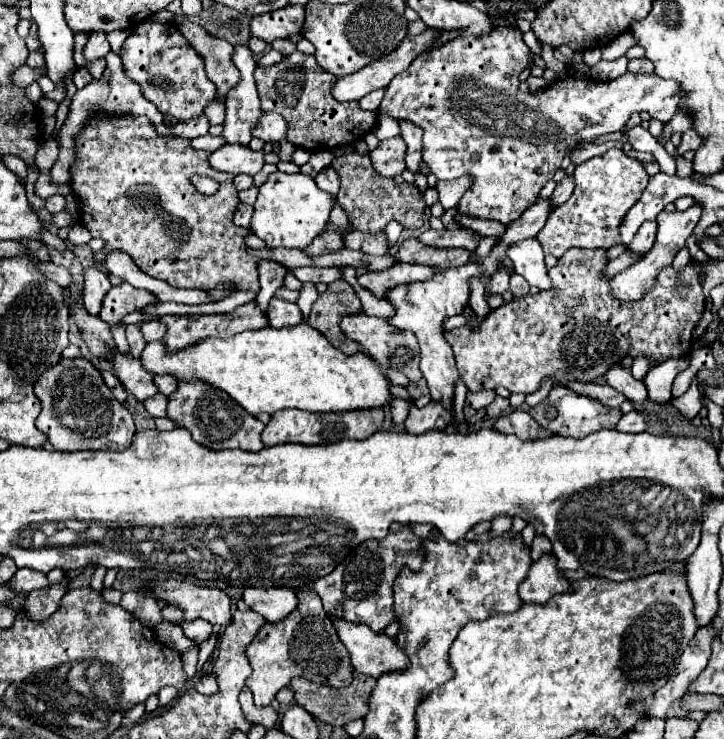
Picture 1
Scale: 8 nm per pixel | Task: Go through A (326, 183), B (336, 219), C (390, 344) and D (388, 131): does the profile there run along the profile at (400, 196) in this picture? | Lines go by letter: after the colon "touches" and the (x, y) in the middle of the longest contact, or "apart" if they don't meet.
A: touches (339, 178)
B: touches (345, 213)
C: apart
D: apart

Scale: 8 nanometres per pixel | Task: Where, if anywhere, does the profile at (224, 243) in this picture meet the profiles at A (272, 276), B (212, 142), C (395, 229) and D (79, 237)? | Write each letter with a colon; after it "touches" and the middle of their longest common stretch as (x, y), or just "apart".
A: touches (258, 277)
B: touches (197, 148)
C: apart
D: touches (87, 228)

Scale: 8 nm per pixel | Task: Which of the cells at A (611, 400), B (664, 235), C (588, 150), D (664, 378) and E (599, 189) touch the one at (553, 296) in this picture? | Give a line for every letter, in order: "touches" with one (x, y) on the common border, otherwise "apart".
A: touches (579, 381)
B: touches (644, 295)
C: apart
D: touches (670, 359)
E: touches (582, 247)

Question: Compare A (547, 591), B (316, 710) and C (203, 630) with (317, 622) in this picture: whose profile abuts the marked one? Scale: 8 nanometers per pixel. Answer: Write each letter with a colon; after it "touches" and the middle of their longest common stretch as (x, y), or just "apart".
A: apart
B: touches (322, 684)
C: apart

